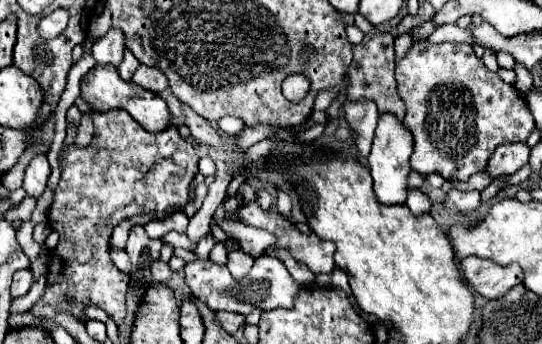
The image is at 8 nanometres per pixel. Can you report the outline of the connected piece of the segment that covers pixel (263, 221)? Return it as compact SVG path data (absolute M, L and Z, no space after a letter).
M258 203L238 207L238 215L246 225L266 229L278 237L276 247L284 247L290 255L304 263L314 275L332 273L334 269L334 243L322 241L316 235L302 235L292 221L284 219L278 211L262 211Z

